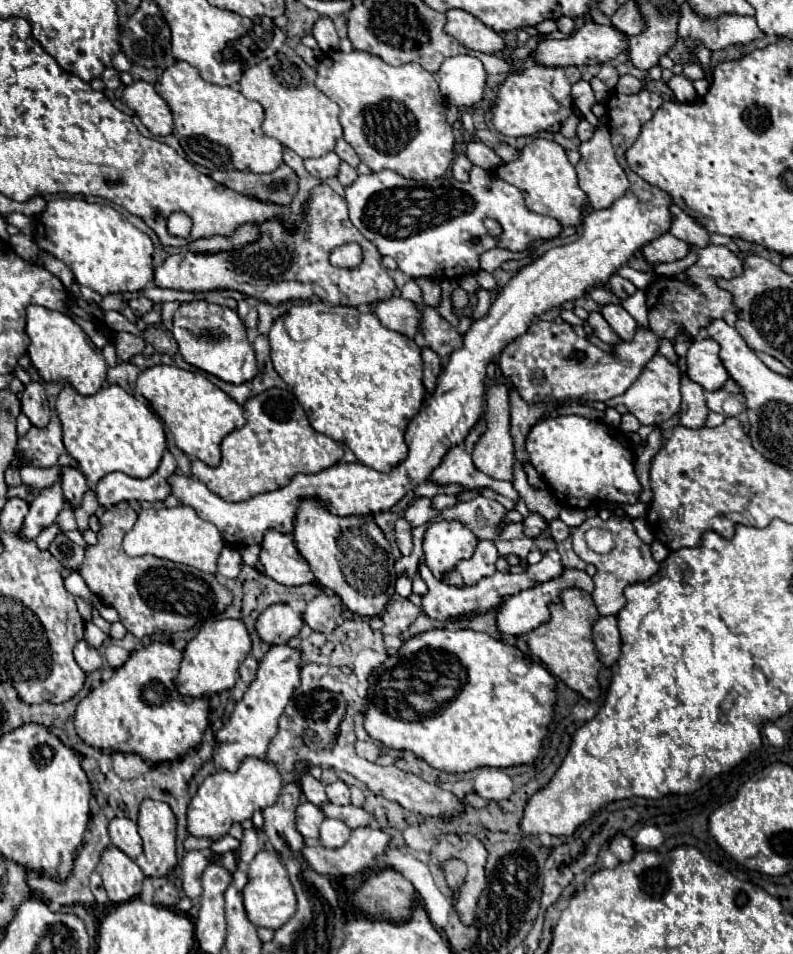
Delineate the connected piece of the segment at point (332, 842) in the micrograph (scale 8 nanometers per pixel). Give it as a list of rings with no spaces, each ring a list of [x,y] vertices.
[[[324,819],[320,825],[320,845],[326,849],[342,847],[350,839],[350,829],[338,819]]]

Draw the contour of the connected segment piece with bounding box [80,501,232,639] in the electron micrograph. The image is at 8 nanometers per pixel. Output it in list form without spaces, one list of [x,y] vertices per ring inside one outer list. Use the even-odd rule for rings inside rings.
[[[126,501],[106,509],[100,517],[98,543],[86,549],[80,569],[90,591],[98,595],[102,603],[114,607],[120,623],[138,639],[164,631],[186,631],[198,623],[216,619],[218,613],[230,605],[232,591],[220,585],[214,575],[154,555],[128,557],[124,553],[122,537],[132,529],[136,517],[136,511]]]

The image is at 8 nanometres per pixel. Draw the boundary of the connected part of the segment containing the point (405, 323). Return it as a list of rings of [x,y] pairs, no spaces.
[[[392,297],[386,301],[380,301],[374,309],[380,323],[392,331],[402,333],[408,339],[414,339],[420,329],[422,313],[418,311],[416,303],[404,299],[404,297]]]

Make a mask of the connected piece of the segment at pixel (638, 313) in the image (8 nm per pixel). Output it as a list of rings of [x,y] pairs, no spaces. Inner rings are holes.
[[[636,291],[632,297],[622,301],[622,307],[642,325],[642,329],[648,329],[648,309],[646,309],[646,293]]]

